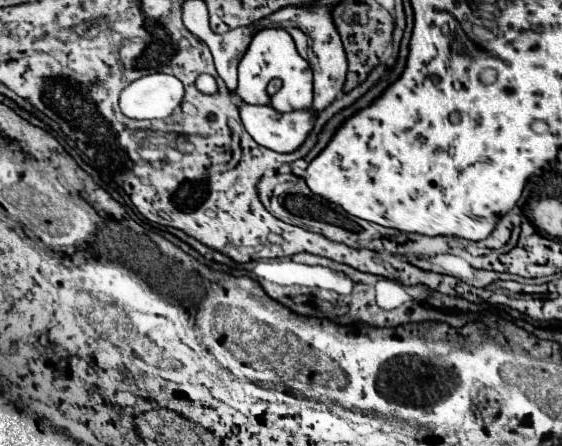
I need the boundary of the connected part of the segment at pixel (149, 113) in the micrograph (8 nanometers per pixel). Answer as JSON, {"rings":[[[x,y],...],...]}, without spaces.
{"rings":[[[148,74],[120,94],[120,112],[132,120],[154,120],[170,116],[184,98],[184,86],[168,74]]]}

